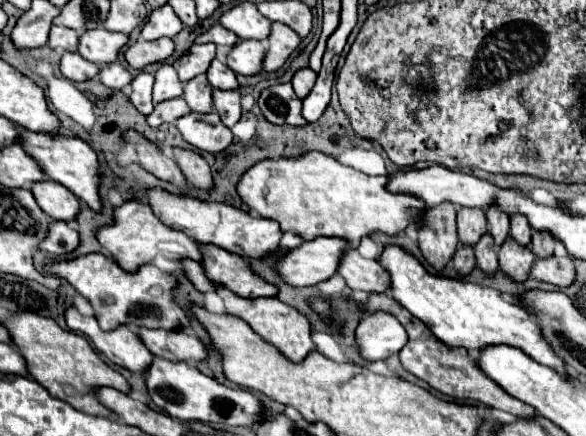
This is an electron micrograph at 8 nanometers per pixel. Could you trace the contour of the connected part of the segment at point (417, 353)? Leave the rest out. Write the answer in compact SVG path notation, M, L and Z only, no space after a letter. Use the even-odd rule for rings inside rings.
M371 294L369 304L367 304L369 312L375 310L387 310L389 314L395 314L395 318L403 324L403 328L409 334L409 342L407 346L403 346L403 350L399 352L401 364L415 376L423 378L425 382L429 382L435 390L459 398L459 400L475 400L475 402L483 402L491 408L499 408L505 412L511 412L517 418L531 418L535 416L535 408L519 402L517 398L511 398L511 394L507 394L497 382L493 382L477 364L475 360L469 356L467 350L463 348L447 348L443 342L439 342L429 330L427 326L423 326L423 322L419 322L417 318L413 318L407 310L403 310L403 306L399 306L389 294Z

